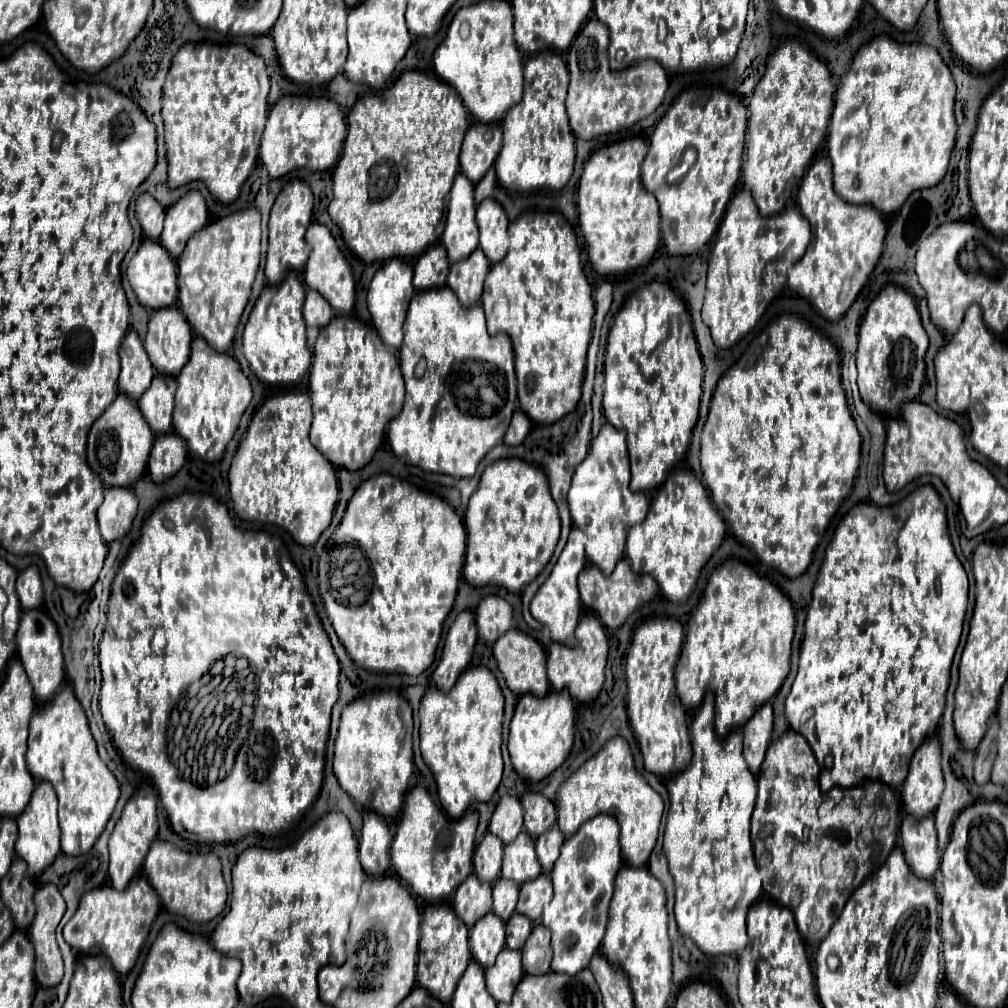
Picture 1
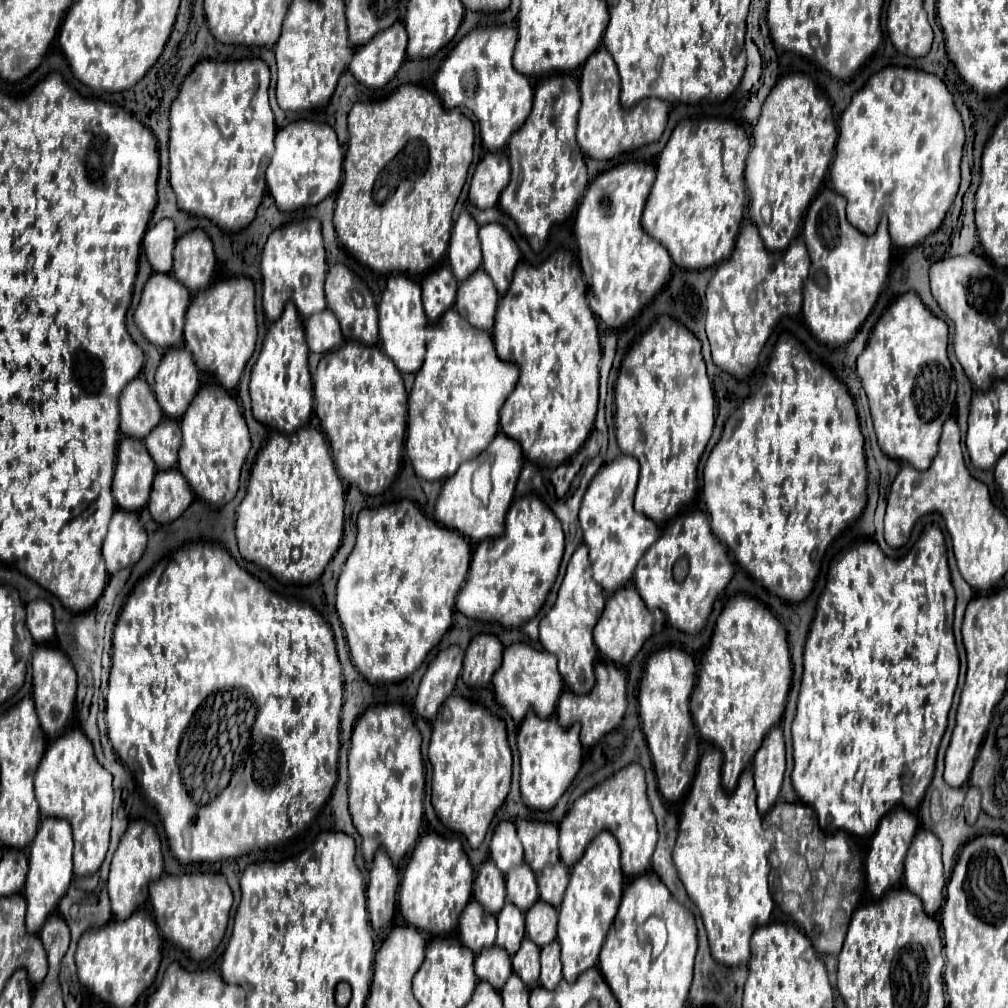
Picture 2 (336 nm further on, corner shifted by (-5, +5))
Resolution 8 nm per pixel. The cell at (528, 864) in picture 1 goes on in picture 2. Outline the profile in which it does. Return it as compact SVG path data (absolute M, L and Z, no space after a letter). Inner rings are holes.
M526 863L514 865L506 877L506 893L508 893L508 901L518 905L522 911L530 909L532 903L538 901L536 873L528 869Z

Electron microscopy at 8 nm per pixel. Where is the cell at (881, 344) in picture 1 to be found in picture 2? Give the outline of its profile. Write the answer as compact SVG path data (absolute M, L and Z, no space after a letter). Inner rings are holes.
M908 291L900 295L878 319L870 333L870 339L856 361L856 371L862 379L862 387L868 395L868 405L874 421L874 431L880 449L890 459L908 461L916 469L926 469L932 457L938 453L938 439L942 423L952 417L952 407L956 405L956 381L952 365L948 361L948 325L934 317L932 311L920 301L918 293Z

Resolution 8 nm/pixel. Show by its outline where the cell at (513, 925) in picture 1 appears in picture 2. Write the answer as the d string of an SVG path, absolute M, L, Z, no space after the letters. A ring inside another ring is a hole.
M524 937L516 955L512 957L512 969L514 975L518 975L526 987L534 987L538 983L540 977L538 957L540 957L540 947L532 943L528 937Z

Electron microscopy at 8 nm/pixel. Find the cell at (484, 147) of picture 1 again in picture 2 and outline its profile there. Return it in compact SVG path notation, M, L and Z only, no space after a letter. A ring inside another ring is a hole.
M504 151L488 153L478 165L472 175L470 183L470 199L476 207L488 209L498 205L500 193L508 185L510 165L508 155Z

